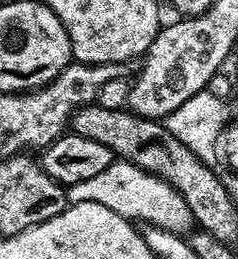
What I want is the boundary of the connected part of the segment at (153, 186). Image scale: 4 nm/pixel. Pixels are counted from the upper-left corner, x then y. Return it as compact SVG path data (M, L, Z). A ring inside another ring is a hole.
M116 159L91 179L67 186L65 190L69 204L101 203L132 223L154 225L183 235L194 225L191 209L184 202L183 196L169 182L125 160Z

